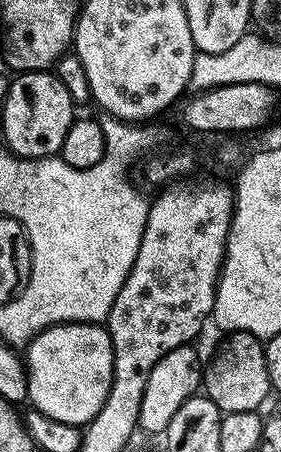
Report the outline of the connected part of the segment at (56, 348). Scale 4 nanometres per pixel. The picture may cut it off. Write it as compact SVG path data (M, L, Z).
M57 323L54 327L46 327L25 348L24 362L28 377L28 399L33 410L56 417L56 421L79 425L90 423L92 417L100 413L100 405L104 405L104 397L108 397L114 368L112 341L105 326L97 323Z

